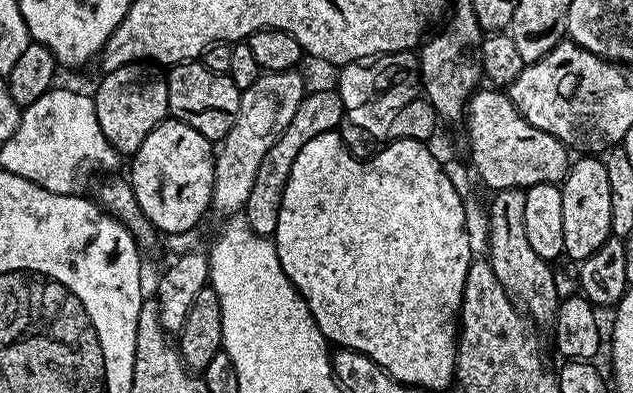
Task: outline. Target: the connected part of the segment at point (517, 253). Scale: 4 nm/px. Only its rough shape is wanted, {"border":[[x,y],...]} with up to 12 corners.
{"border":[[525,192],[487,209],[487,253],[516,306],[540,330],[561,298],[553,268],[529,247]]}

